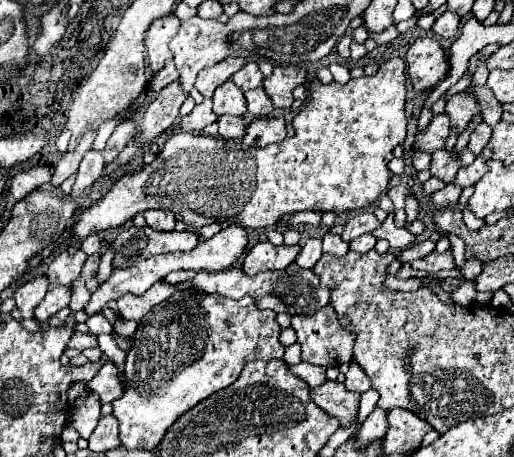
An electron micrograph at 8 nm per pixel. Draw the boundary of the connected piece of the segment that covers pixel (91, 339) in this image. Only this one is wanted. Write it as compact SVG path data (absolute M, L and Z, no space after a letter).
M75 331L73 337L69 339L67 347L77 347L77 349L81 349L81 351L83 351L85 347L97 347L97 337L91 335L91 333L79 333L79 331Z

